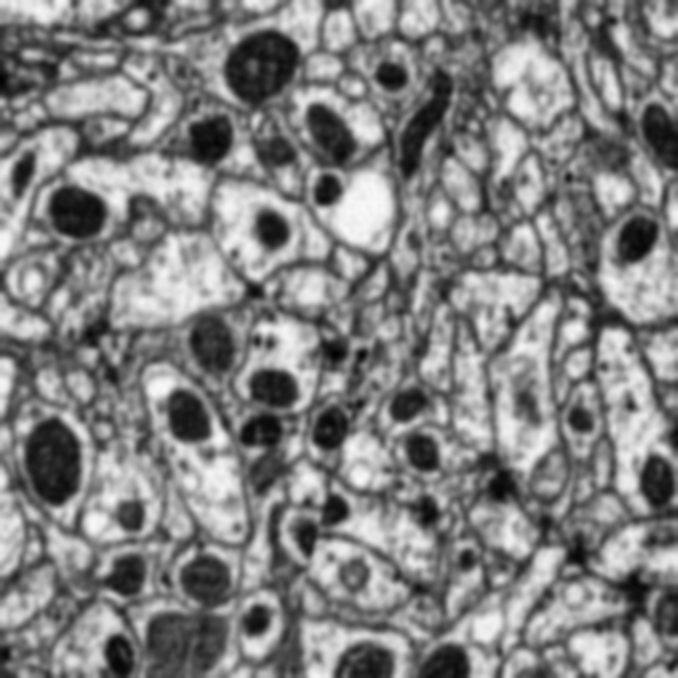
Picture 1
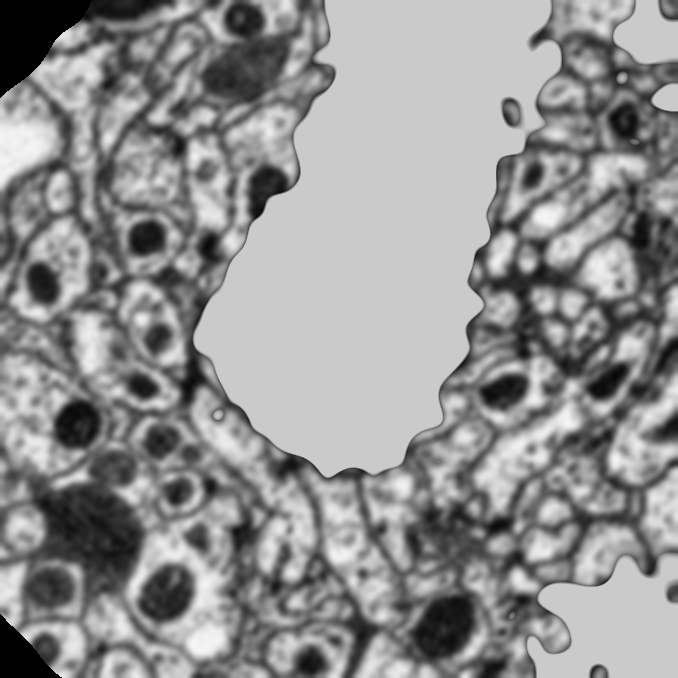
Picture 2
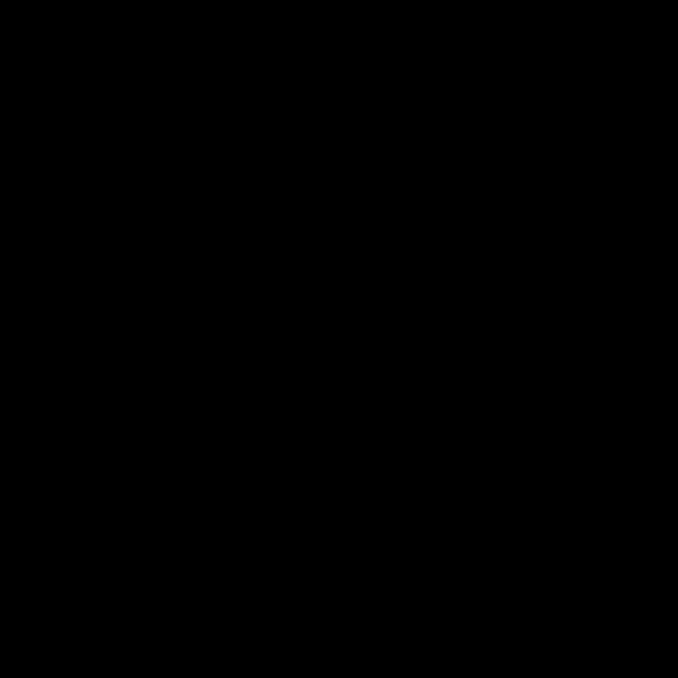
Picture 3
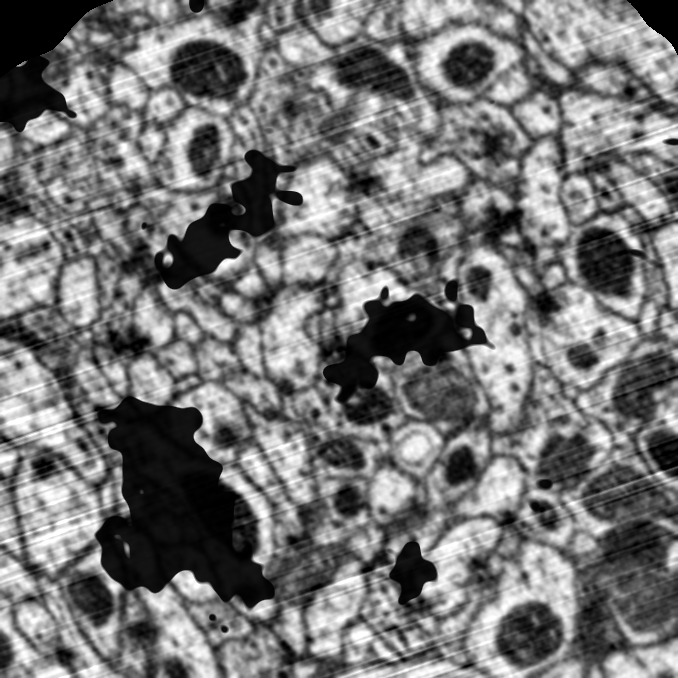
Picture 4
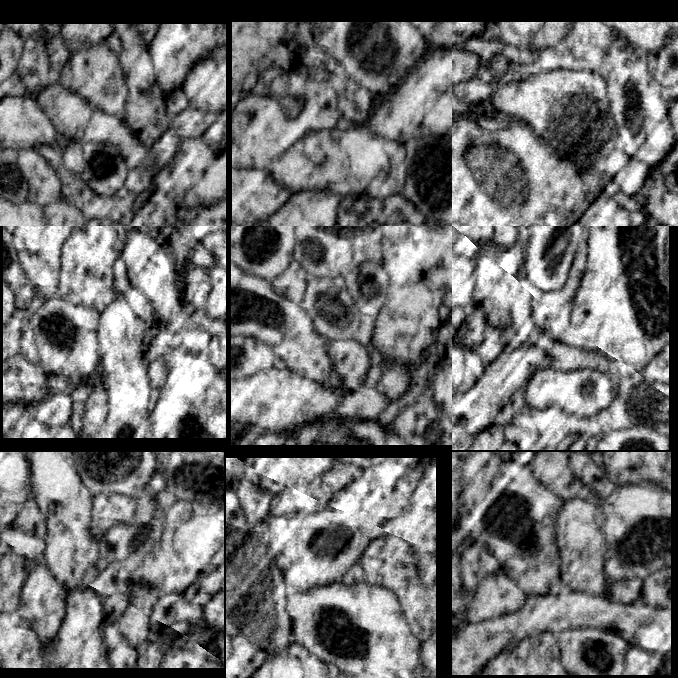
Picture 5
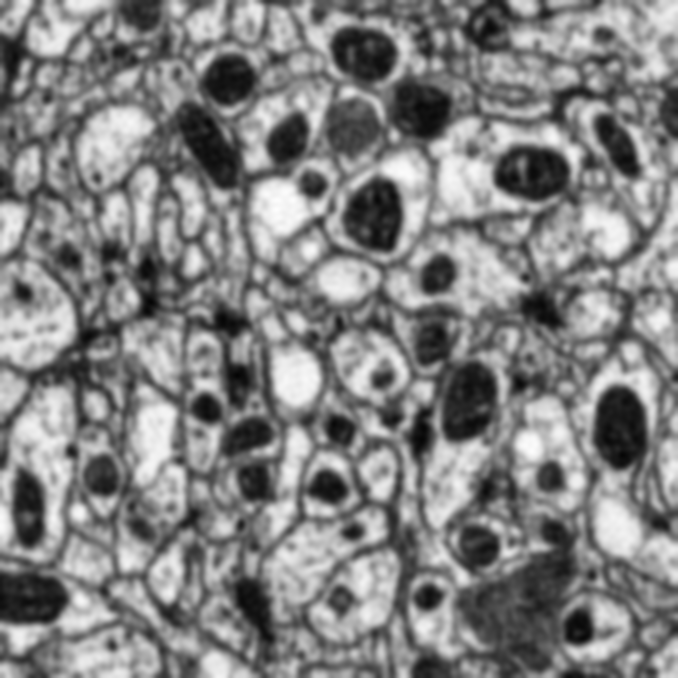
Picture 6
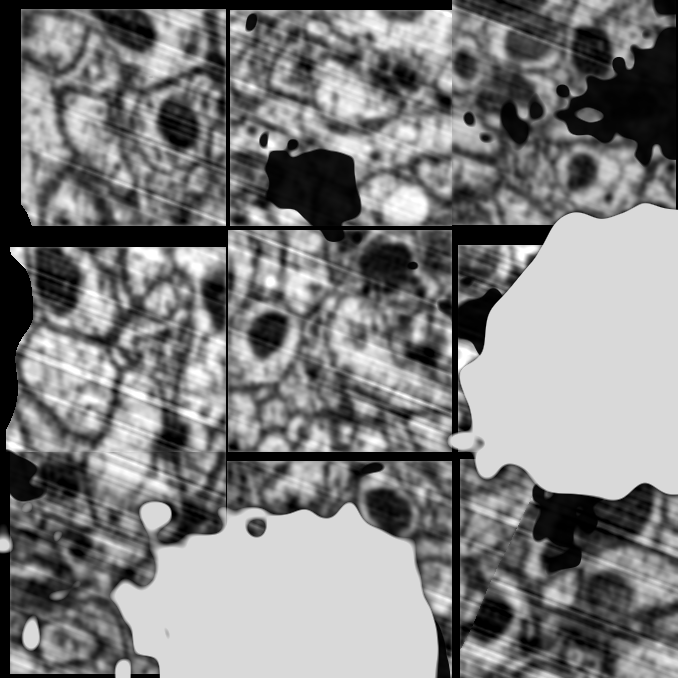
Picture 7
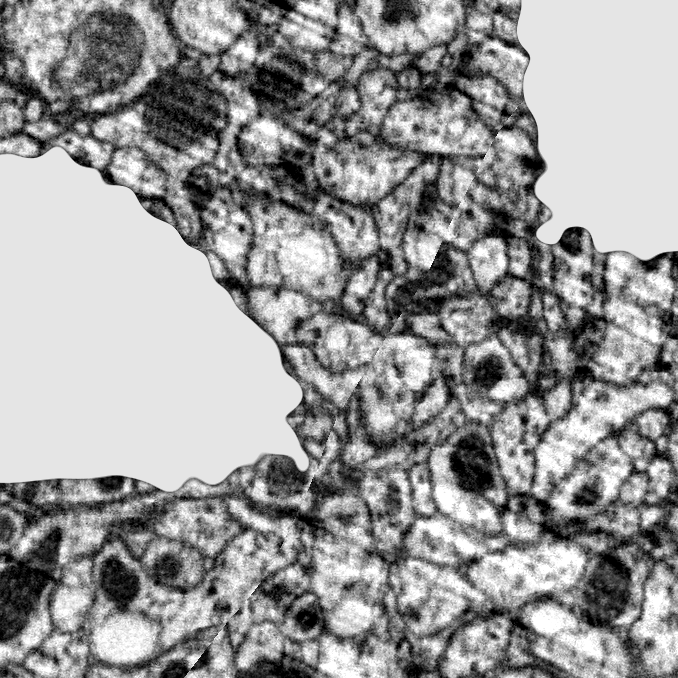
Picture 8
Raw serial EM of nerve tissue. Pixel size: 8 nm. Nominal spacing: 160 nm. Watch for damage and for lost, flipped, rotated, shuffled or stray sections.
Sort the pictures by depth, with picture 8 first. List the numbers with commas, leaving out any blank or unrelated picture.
8, 5, 2, 7, 4, 1, 6

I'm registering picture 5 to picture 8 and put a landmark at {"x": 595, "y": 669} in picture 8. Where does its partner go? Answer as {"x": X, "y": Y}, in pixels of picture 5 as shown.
{"x": 438, "y": 86}

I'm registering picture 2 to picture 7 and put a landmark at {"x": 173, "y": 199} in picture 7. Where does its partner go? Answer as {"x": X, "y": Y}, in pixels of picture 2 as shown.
{"x": 501, "y": 569}

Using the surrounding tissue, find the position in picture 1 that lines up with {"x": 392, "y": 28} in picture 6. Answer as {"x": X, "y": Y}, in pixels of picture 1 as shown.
{"x": 223, "y": 50}

